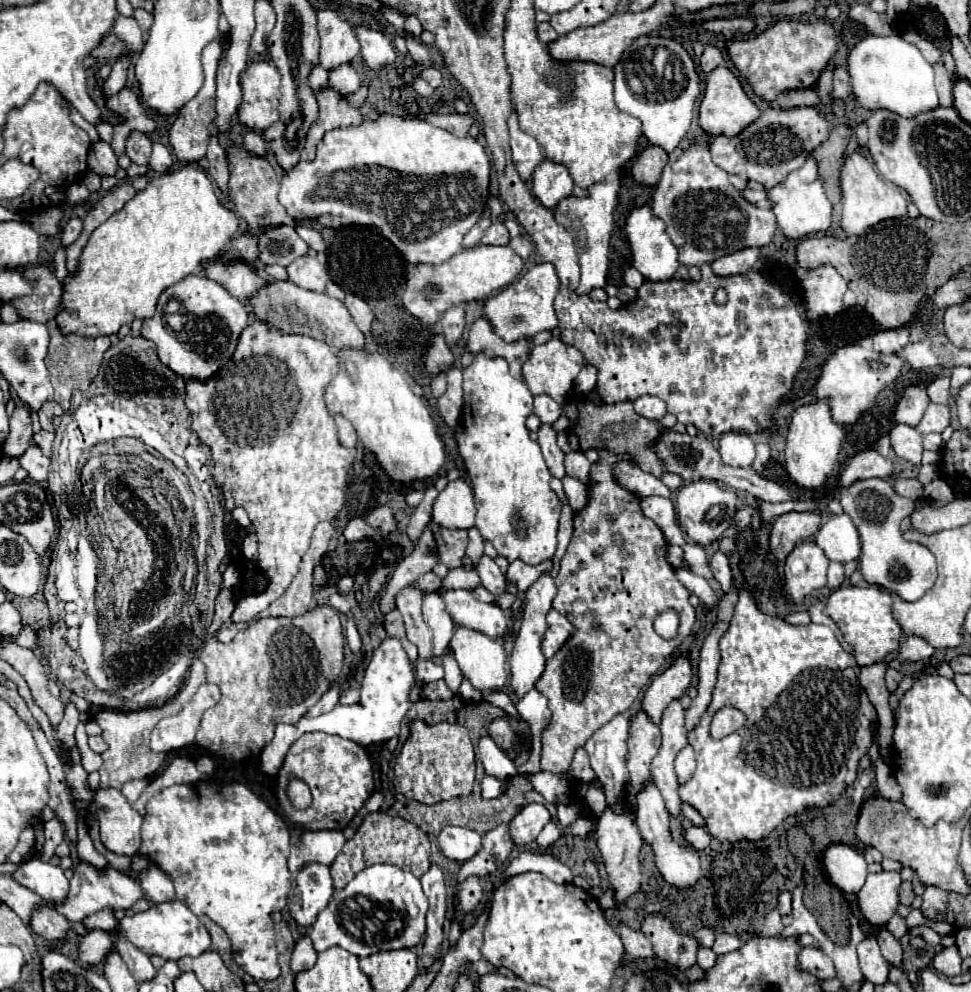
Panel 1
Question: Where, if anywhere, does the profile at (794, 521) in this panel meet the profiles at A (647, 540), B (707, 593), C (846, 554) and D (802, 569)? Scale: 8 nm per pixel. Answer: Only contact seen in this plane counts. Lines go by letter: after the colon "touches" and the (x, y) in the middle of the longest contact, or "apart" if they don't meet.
A: apart
B: apart
C: touches (819, 528)
D: touches (795, 546)

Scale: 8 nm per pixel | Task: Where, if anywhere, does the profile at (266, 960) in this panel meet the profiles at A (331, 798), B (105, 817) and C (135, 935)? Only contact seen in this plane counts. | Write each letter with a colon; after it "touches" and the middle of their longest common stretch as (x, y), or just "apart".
A: touches (287, 822)
B: touches (140, 833)
C: touches (187, 906)

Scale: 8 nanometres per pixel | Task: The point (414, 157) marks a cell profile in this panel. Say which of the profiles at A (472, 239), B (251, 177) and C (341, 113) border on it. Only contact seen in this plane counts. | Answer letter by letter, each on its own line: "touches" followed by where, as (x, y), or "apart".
A: touches (469, 230)
B: touches (282, 205)
C: touches (323, 137)

